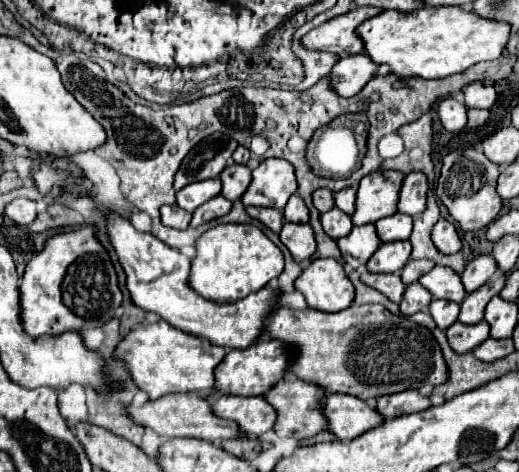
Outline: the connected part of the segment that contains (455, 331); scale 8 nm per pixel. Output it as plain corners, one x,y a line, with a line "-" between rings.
456,321
454,325
450,325
450,329
446,329
446,335
448,335
450,347
456,353
468,353
490,337
490,325
486,321
480,321
476,325
464,325

